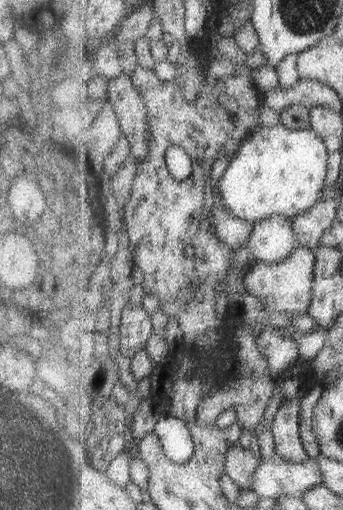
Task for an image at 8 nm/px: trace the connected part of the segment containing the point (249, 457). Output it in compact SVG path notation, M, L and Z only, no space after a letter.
M236 445L226 453L225 461L225 474L234 479L240 488L252 489L256 471L261 465L256 453Z

